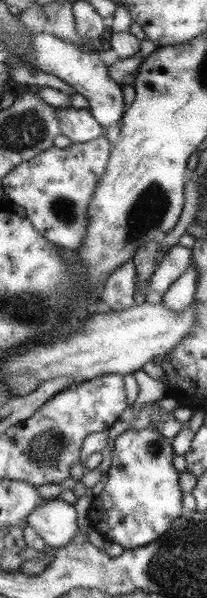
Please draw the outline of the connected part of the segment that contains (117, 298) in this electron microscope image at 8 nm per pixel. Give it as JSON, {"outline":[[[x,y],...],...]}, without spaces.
{"outline":[[[133,259],[116,267],[116,271],[105,278],[104,289],[96,297],[108,306],[111,312],[119,312],[135,305],[137,292],[137,272]]]}

